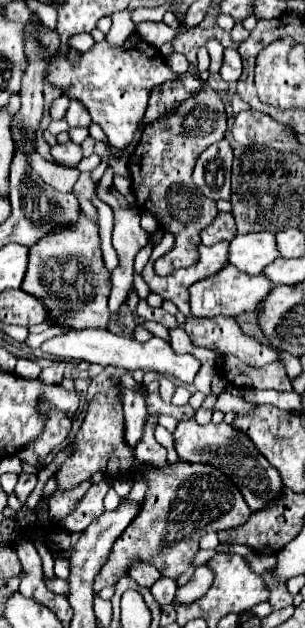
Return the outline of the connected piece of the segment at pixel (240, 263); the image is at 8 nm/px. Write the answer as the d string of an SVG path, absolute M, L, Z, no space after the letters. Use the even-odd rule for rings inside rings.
M257 232L257 234L243 234L243 236L237 234L229 242L227 262L249 276L261 274L263 268L271 264L275 258L279 258L279 254L275 244L275 234L271 232Z

